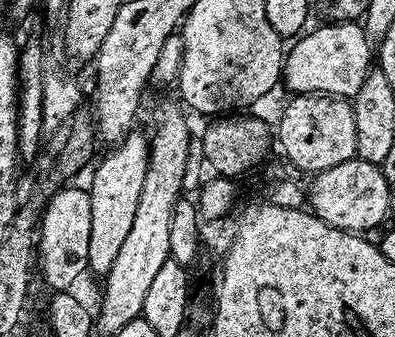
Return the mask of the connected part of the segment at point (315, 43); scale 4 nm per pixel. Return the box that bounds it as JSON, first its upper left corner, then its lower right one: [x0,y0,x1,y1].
[283,22,375,98]

